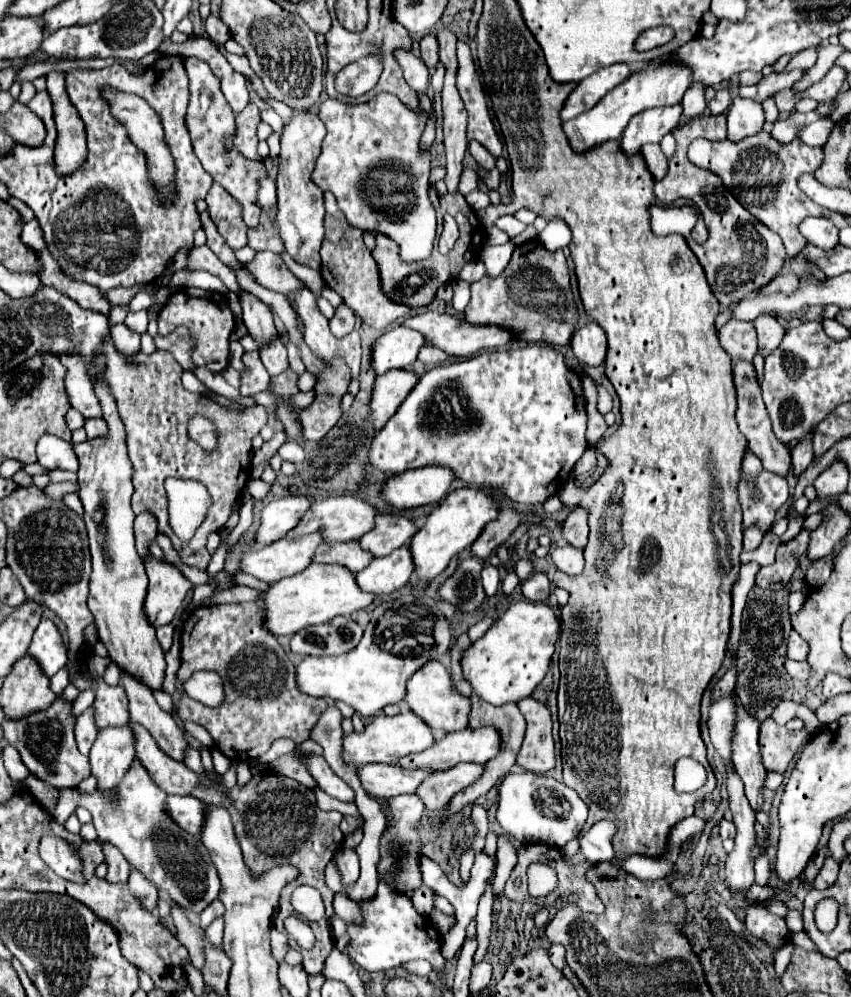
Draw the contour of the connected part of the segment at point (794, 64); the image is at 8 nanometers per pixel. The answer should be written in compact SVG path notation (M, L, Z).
M810 47L810 49L804 49L804 51L796 53L796 55L790 59L790 63L784 67L784 73L792 71L792 69L798 69L798 67L810 69L814 63L816 63L816 49Z

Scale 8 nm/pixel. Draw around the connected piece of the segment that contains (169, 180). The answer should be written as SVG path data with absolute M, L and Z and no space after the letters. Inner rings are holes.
M102 87L102 99L110 103L110 111L114 115L116 121L120 121L124 127L126 127L126 133L130 137L130 141L146 155L146 163L148 163L148 181L152 183L154 187L154 193L156 193L156 199L162 203L162 205L168 205L170 201L174 201L176 197L176 191L174 191L174 185L176 185L176 165L174 165L174 159L170 155L170 147L168 143L164 141L164 131L162 131L162 119L160 115L146 103L144 97L140 95L132 95L132 93L124 93L124 91L118 91L114 87Z

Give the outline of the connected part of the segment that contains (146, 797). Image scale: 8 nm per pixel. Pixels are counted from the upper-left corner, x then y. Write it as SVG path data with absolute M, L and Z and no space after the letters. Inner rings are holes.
M134 761L128 775L124 775L122 783L118 785L118 791L106 791L106 797L98 795L98 791L60 791L56 821L64 825L76 807L86 807L94 817L94 827L102 841L116 845L132 869L140 871L148 881L152 881L158 891L166 891L172 903L190 909L194 915L200 915L218 897L218 875L214 871L214 863L210 863L206 847L202 847L202 841L196 835L176 827L166 811L162 811L164 799L166 793L156 787L146 769Z

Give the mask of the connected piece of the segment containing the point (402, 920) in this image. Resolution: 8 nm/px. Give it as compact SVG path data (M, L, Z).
M386 883L378 885L378 895L370 903L360 903L362 907L362 925L348 925L352 943L348 955L366 971L388 971L400 967L414 959L426 959L432 963L438 975L444 973L444 957L440 955L440 935L426 917L422 917L414 907L408 895L394 893Z

